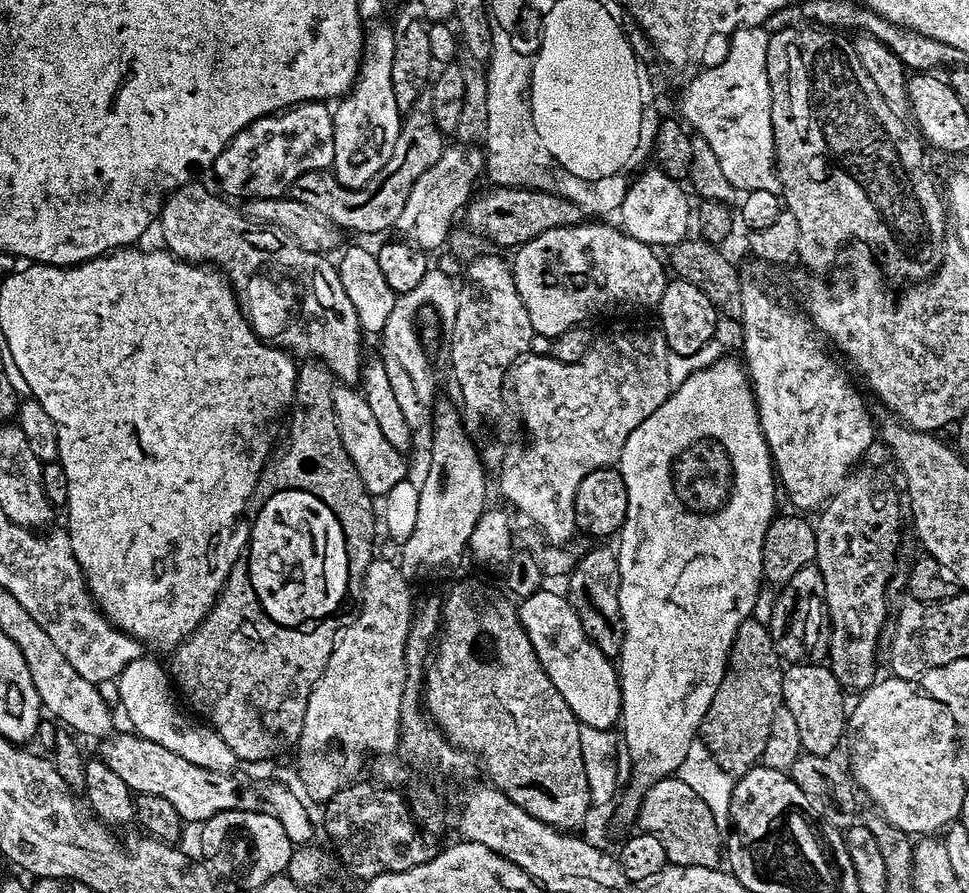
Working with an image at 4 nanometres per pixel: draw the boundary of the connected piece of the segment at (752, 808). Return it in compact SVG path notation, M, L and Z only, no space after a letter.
M765 766L751 768L732 785L732 801L728 818L730 821L730 836L739 840L742 847L751 842L784 842L784 834L773 834L780 820L793 812L797 817L804 818L804 803L809 800L789 773L779 772Z

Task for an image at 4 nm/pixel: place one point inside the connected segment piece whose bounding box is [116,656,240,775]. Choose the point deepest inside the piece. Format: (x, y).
(148, 696)

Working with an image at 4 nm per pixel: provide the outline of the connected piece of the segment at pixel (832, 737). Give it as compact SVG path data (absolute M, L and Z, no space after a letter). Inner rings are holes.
M809 665L807 670L788 670L782 684L783 705L790 710L798 729L802 749L807 754L831 755L844 735L843 689L827 665ZM792 671L792 672L791 672ZM800 672L800 673L798 673Z

